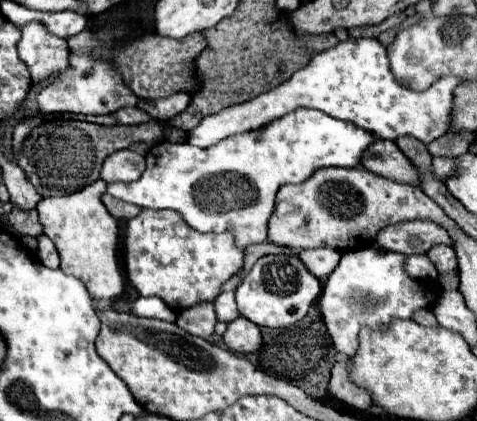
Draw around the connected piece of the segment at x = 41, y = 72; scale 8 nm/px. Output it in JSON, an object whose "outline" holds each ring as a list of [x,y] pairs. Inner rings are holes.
{"outline":[[[41,23],[21,27],[19,59],[31,73],[31,83],[41,83],[69,67],[67,41],[49,33]]]}

